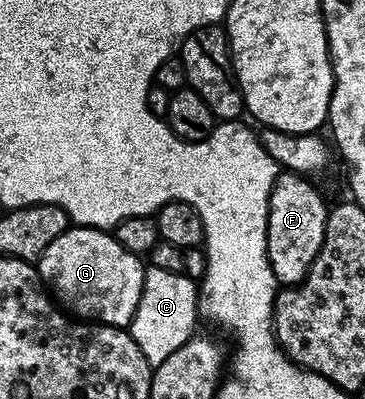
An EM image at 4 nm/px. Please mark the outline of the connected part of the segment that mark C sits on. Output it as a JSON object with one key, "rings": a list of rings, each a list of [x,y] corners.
{"rings":[[[147,267],[143,278],[143,293],[140,294],[139,306],[136,307],[128,331],[130,337],[140,346],[144,358],[152,366],[157,366],[168,358],[168,354],[176,354],[184,342],[195,335],[194,323],[199,323],[198,290],[196,280],[186,272],[173,272]]]}

